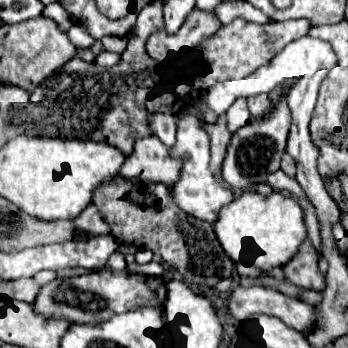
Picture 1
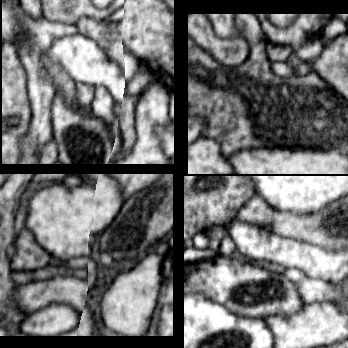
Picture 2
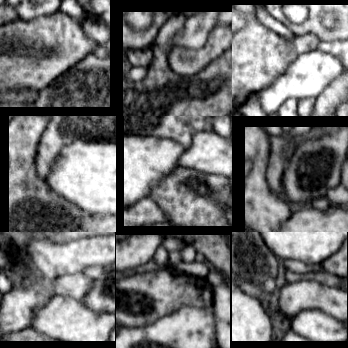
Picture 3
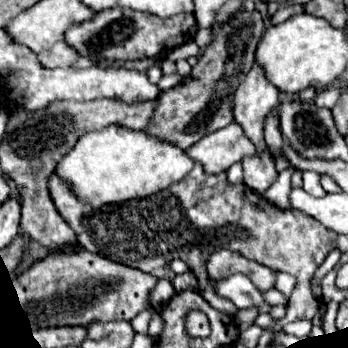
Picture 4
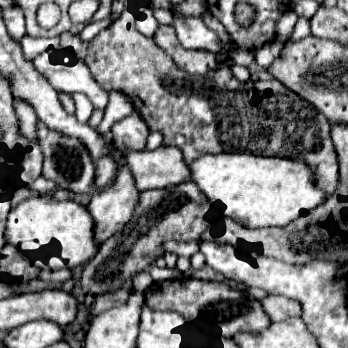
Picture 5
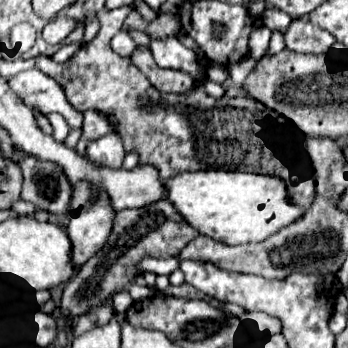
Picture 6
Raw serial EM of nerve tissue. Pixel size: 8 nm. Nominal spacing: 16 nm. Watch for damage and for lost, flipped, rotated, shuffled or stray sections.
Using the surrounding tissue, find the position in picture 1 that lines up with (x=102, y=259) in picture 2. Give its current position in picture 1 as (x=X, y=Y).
(x=227, y=286)

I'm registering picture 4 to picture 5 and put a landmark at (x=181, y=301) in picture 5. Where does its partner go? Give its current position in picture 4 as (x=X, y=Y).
(x=160, y=30)

